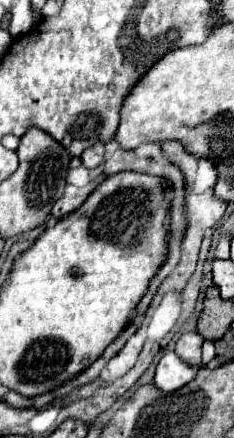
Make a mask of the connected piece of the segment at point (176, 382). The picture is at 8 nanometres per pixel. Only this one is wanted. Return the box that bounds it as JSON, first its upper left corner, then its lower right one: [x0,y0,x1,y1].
[154,351,202,393]

